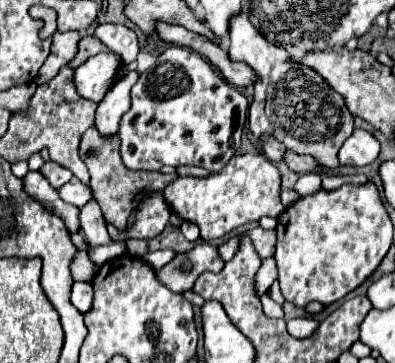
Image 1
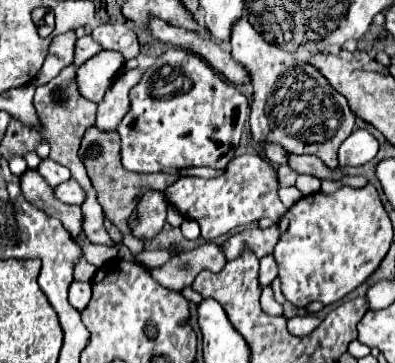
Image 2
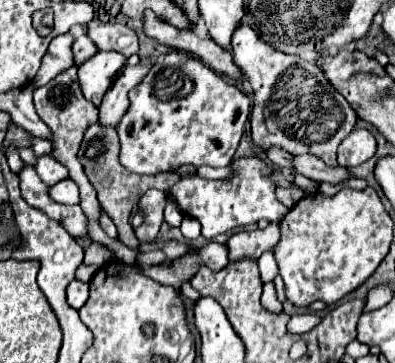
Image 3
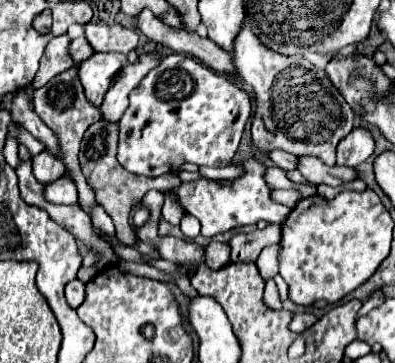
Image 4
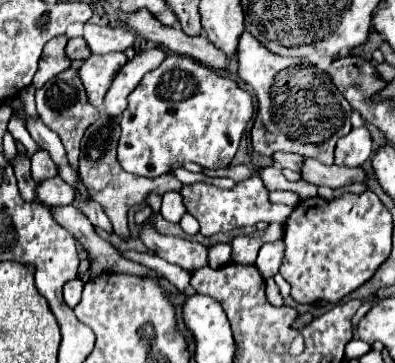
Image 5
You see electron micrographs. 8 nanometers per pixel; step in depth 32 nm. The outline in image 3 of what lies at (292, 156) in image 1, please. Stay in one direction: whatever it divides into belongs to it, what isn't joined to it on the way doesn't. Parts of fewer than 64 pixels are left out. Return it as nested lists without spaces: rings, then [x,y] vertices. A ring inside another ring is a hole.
[[[312,154],[294,156],[292,168],[294,168],[298,174],[304,174],[304,176],[308,176],[308,178],[312,178],[312,180],[330,182],[330,184],[340,184],[342,180],[346,180],[346,178],[350,176],[346,168],[342,168],[342,166],[330,168],[330,166],[326,166],[320,158],[316,158],[316,156],[312,156]]]

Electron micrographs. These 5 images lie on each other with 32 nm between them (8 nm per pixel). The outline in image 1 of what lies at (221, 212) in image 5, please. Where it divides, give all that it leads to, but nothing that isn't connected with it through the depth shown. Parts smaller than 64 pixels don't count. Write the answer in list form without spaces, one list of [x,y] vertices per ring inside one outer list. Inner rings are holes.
[[[238,154],[220,172],[206,178],[202,176],[178,176],[162,192],[170,210],[186,222],[194,222],[200,228],[200,238],[204,242],[222,238],[234,228],[260,220],[262,216],[278,218],[284,212],[280,202],[280,172],[262,154]]]

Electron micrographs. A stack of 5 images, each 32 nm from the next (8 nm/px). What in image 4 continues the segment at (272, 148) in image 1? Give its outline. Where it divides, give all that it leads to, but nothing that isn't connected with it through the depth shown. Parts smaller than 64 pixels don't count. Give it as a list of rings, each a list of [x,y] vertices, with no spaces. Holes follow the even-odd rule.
[[[272,150],[270,154],[270,160],[276,164],[276,166],[280,166],[282,170],[294,170],[296,168],[296,156],[294,154],[288,154],[288,152],[284,152],[284,150]]]

